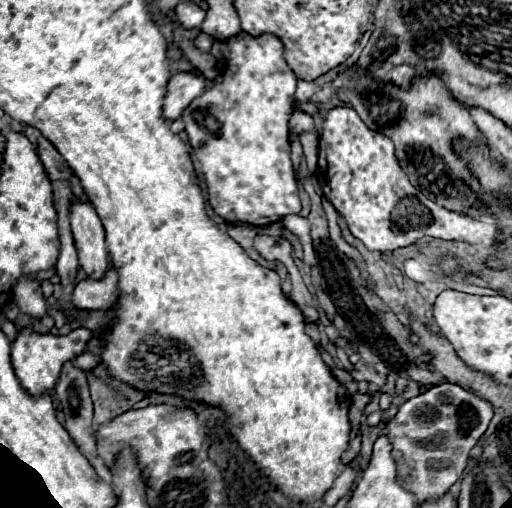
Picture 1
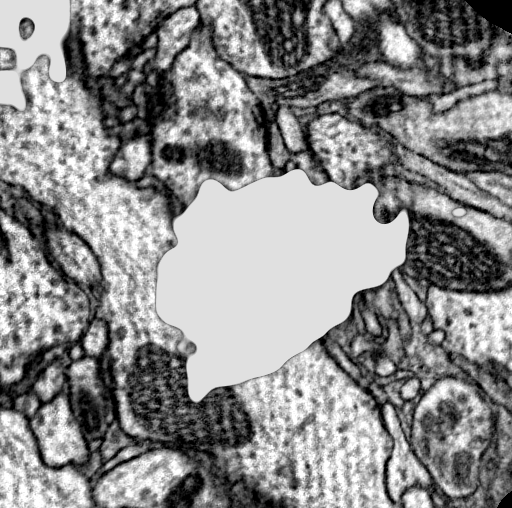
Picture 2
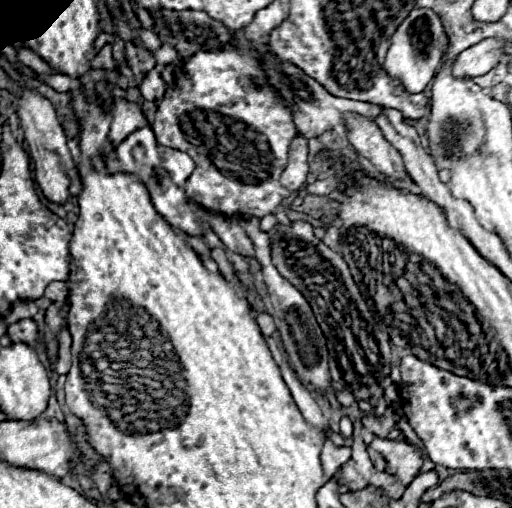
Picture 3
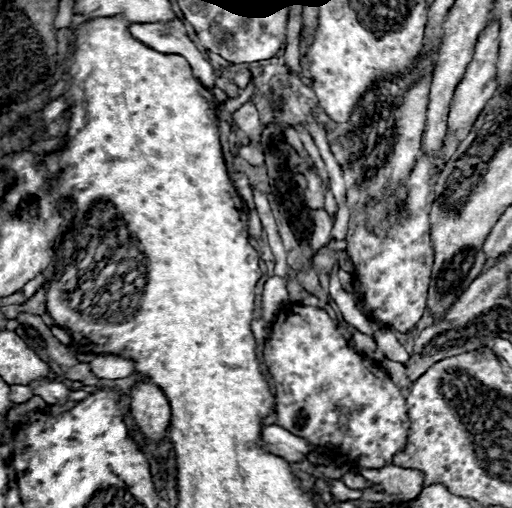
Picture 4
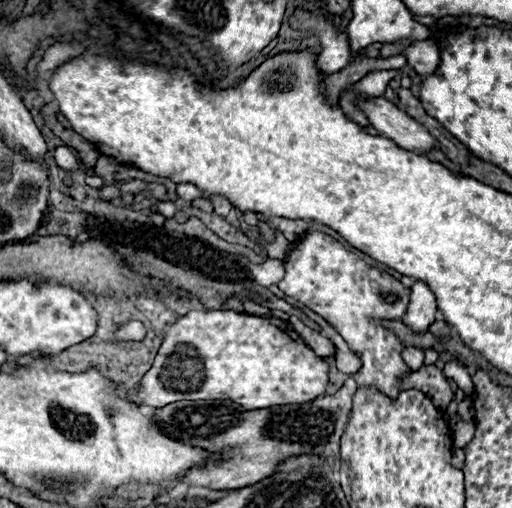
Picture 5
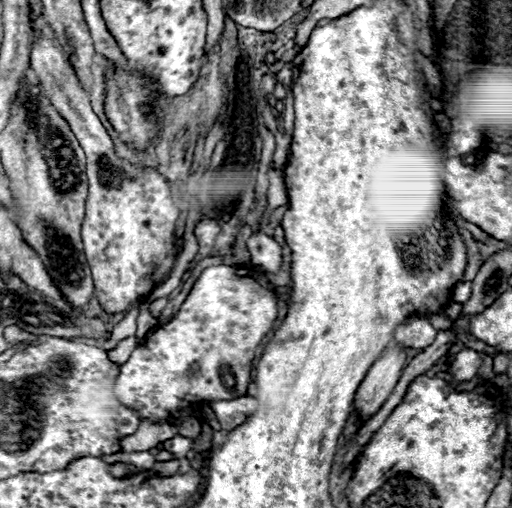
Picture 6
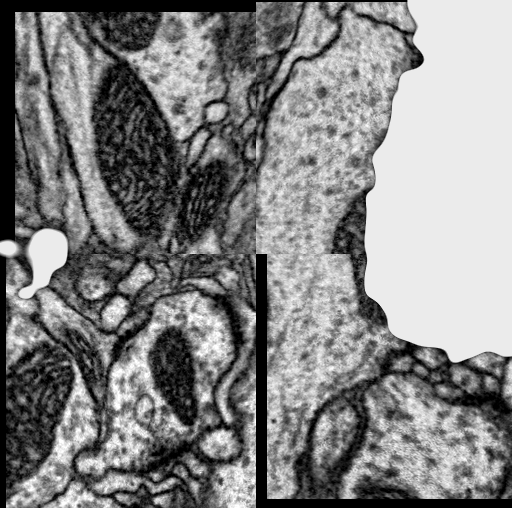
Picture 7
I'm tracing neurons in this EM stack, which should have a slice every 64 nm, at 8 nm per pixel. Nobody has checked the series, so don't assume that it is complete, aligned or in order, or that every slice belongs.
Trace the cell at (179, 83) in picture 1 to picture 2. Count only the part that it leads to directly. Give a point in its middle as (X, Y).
(132, 159)

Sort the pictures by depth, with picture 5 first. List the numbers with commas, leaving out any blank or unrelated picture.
5, 1, 6, 4, 2, 7, 3

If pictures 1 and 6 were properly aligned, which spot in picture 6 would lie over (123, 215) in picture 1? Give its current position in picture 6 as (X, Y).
(346, 361)

